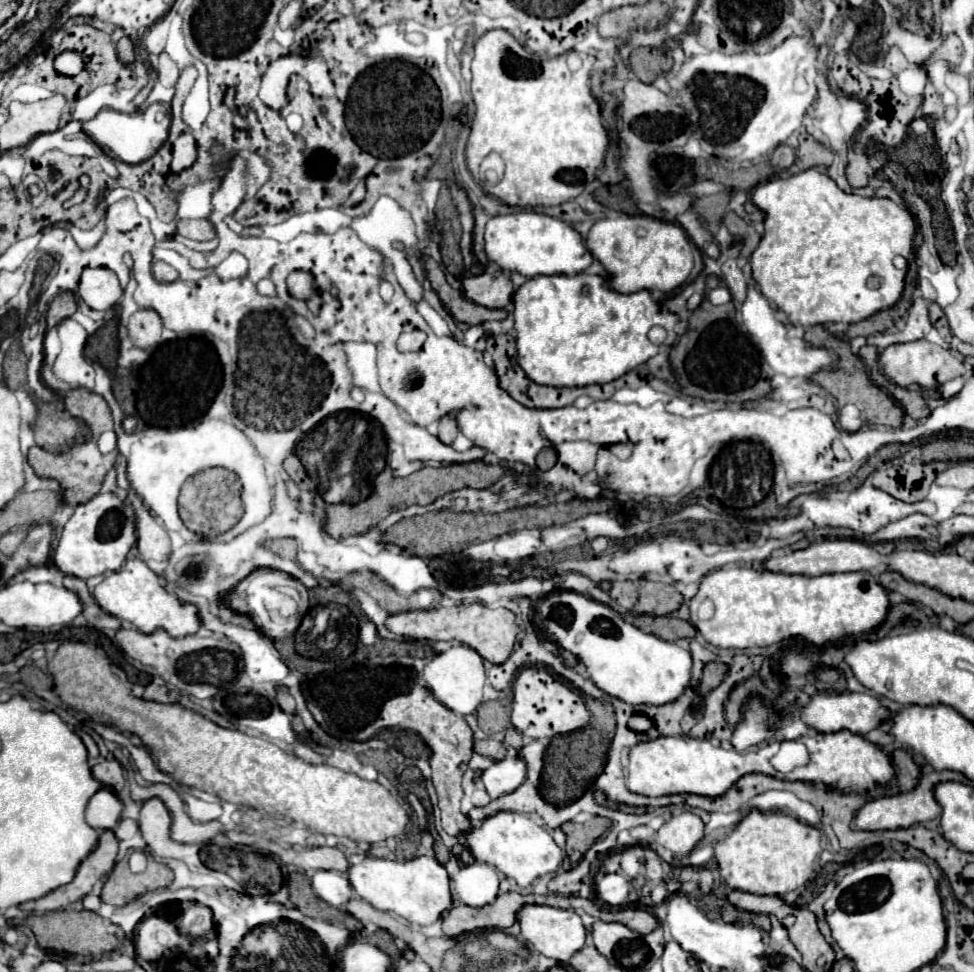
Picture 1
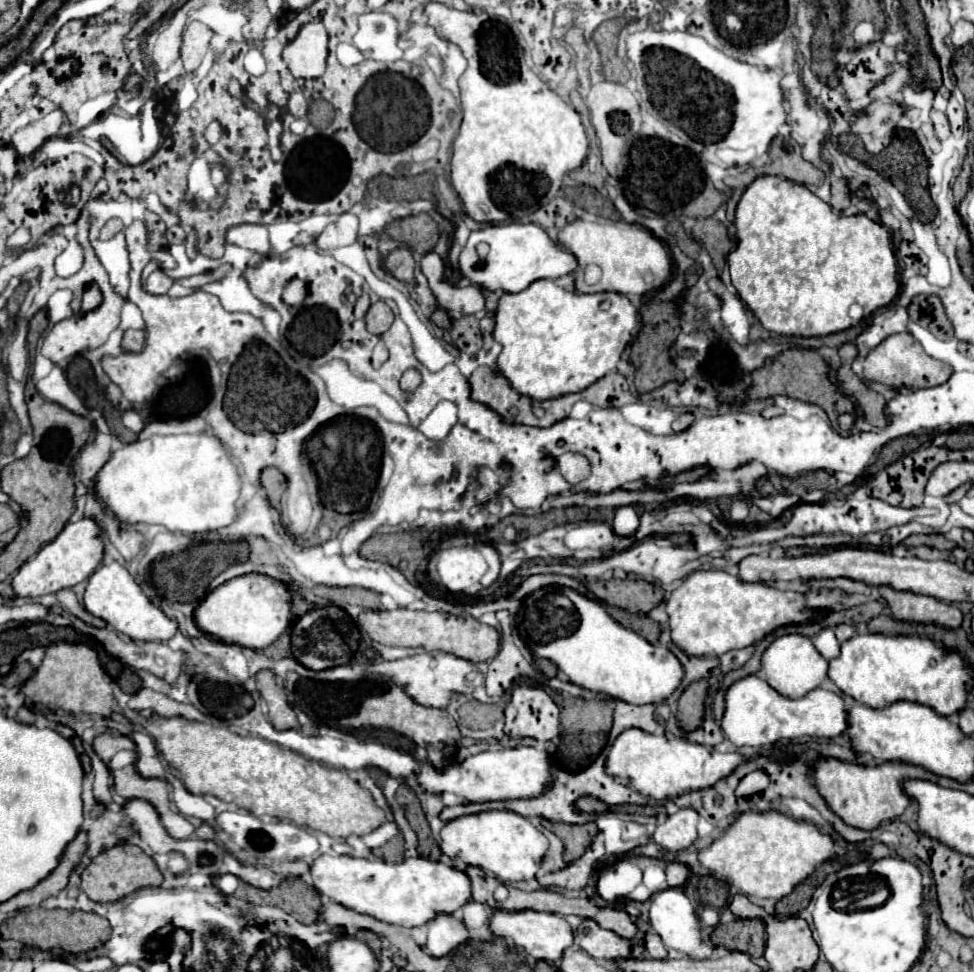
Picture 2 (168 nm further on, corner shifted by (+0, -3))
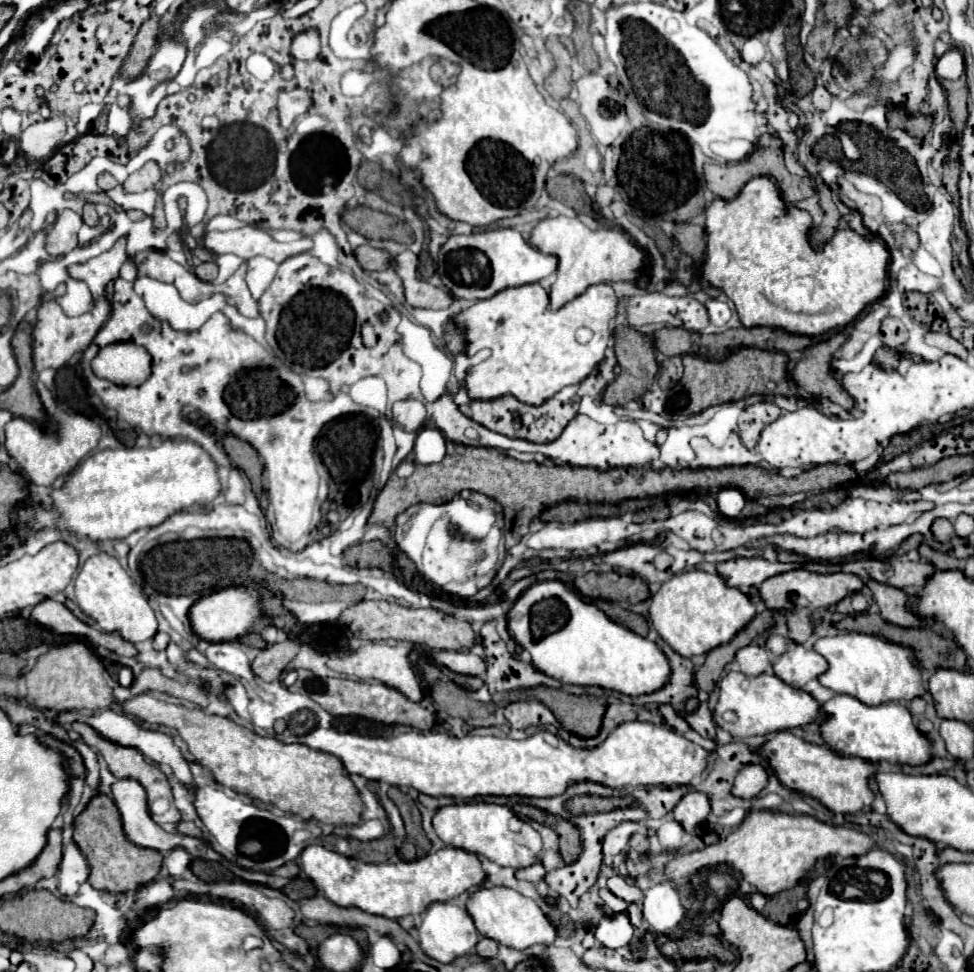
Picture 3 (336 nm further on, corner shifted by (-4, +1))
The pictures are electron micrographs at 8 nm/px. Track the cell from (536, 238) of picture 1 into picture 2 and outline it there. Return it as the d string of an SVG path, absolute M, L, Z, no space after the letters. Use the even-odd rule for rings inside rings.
M507 223L507 225L489 225L485 229L473 231L467 239L467 245L463 247L459 255L459 271L465 279L469 279L473 285L479 285L481 291L507 291L507 293L519 293L527 289L533 281L539 279L557 279L567 273L573 273L577 267L577 261L571 253L563 251L549 235L535 223Z

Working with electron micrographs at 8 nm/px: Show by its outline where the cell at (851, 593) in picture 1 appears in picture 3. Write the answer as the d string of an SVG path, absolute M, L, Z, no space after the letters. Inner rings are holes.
M683 571L673 575L651 597L651 623L659 635L683 657L709 653L711 649L729 643L757 615L757 603L749 593L729 587L719 573Z

